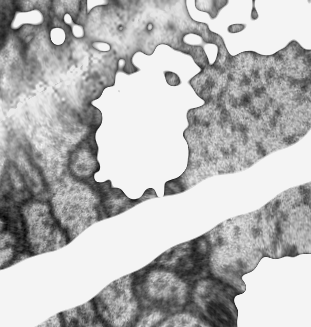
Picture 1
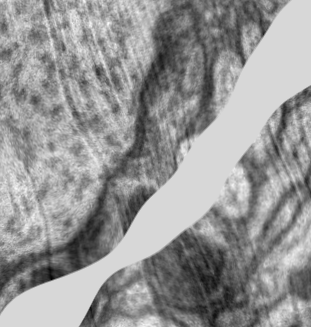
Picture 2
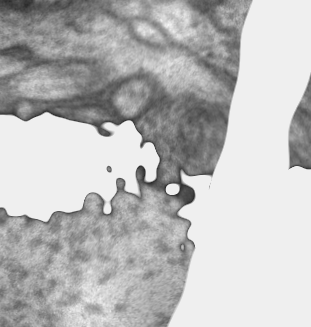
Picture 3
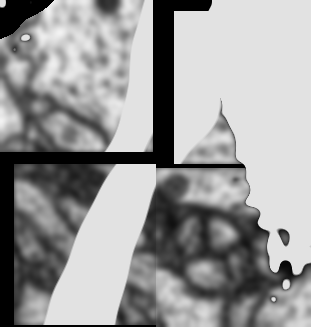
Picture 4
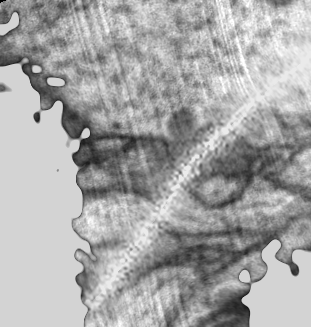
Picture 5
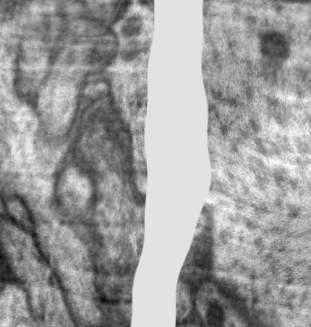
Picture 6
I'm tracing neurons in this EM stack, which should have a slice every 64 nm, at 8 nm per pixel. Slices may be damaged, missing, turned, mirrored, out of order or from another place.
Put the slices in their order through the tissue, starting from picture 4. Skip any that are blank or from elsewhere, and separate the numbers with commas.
4, 5, 1, 6, 3, 2

